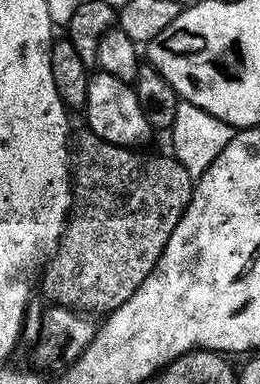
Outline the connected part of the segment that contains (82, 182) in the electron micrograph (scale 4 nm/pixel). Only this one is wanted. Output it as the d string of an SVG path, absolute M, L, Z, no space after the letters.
M83 131L82 134L77 134L76 137L76 148L72 153L72 213L73 216L69 218L66 231L62 234L62 243L58 246L53 257L50 259L49 265L44 270L44 281L46 277L46 293L51 298L51 302L68 305L71 307L84 306L83 308L89 309L88 307L95 309L92 310L95 314L102 313L101 315L109 314L111 311L120 308L124 303L128 303L128 299L132 299L132 295L136 295L134 285L139 285L138 281L143 284L152 275L153 269L150 265L156 267L158 264L155 263L154 257L160 260L162 257L158 253L158 249L165 251L166 248L162 246L162 241L168 243L168 239L172 239L172 231L176 231L176 227L180 223L180 219L185 215L186 210L182 207L189 207L190 204L186 202L186 197L193 199L194 197L194 186L196 184L195 178L191 178L186 181L186 174L188 171L185 167L175 159L173 156L168 157L149 157L146 153L138 153L142 151L135 151L130 147L123 147L120 145L113 145L108 143L104 139L100 139L94 133L89 131Z

